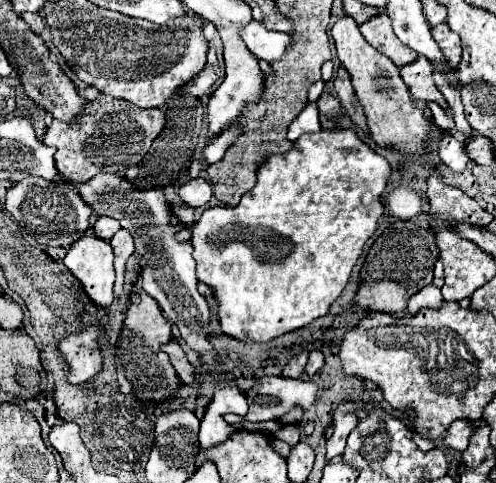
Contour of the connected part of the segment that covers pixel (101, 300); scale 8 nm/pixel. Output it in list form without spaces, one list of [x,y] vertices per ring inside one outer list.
[[[98,237],[76,241],[64,257],[66,269],[82,283],[90,301],[100,309],[108,309],[114,299],[112,263],[114,263],[112,247]]]

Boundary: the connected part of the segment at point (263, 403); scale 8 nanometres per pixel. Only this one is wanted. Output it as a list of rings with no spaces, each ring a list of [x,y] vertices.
[[[262,377],[250,391],[246,391],[250,407],[246,421],[260,423],[270,419],[280,419],[294,407],[308,409],[316,399],[316,391],[318,387],[312,381]]]

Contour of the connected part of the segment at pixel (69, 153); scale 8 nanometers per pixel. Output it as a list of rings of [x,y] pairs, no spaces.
[[[98,95],[80,111],[80,119],[72,123],[52,121],[46,129],[44,143],[58,149],[54,159],[64,179],[86,183],[96,173],[124,173],[124,169],[136,165],[146,155],[152,141],[162,133],[164,123],[162,109],[140,109],[128,105],[128,101]]]

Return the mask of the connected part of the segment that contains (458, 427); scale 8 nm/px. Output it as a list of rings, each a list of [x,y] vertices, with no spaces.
[[[466,419],[454,421],[454,423],[450,425],[446,437],[442,439],[444,447],[446,447],[448,451],[452,449],[454,453],[462,453],[462,451],[468,447],[468,441],[470,441],[470,435],[472,435],[474,427],[476,427],[476,425],[472,425],[472,423],[466,421]]]

